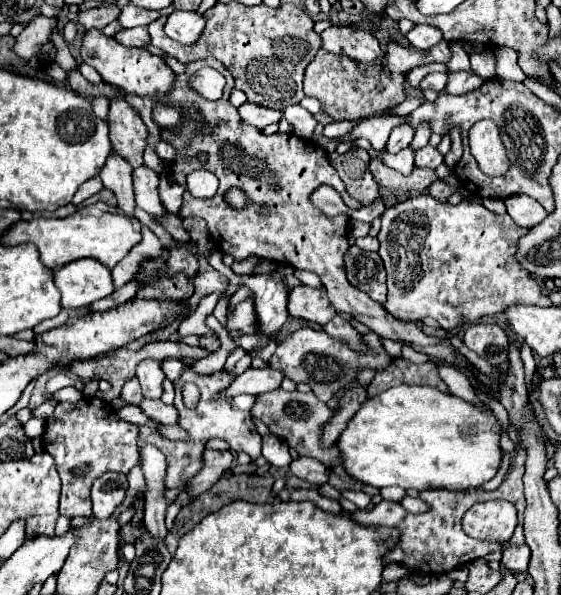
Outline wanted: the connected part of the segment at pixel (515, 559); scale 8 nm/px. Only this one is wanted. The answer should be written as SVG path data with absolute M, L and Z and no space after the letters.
M527 544L511 545L503 550L501 564L513 574L523 574L527 572L529 556L531 556L531 550Z

